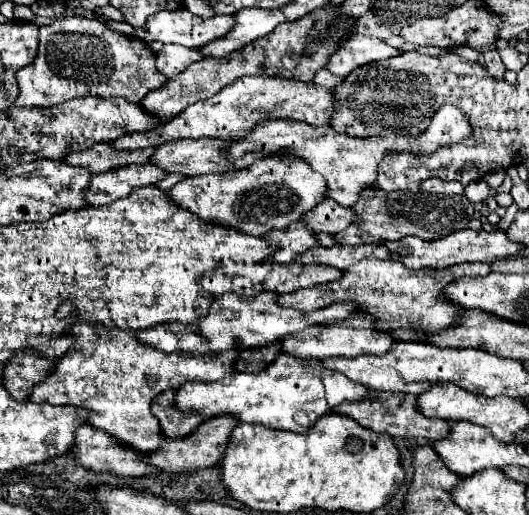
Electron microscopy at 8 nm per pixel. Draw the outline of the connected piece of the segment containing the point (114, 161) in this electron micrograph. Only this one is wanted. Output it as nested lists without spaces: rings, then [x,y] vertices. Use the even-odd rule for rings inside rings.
[[[95,143],[93,147],[63,157],[65,163],[73,163],[85,167],[89,173],[103,173],[117,167],[125,167],[131,163],[149,163],[151,155],[155,153],[153,147],[137,149],[137,151],[119,151],[111,143]]]

